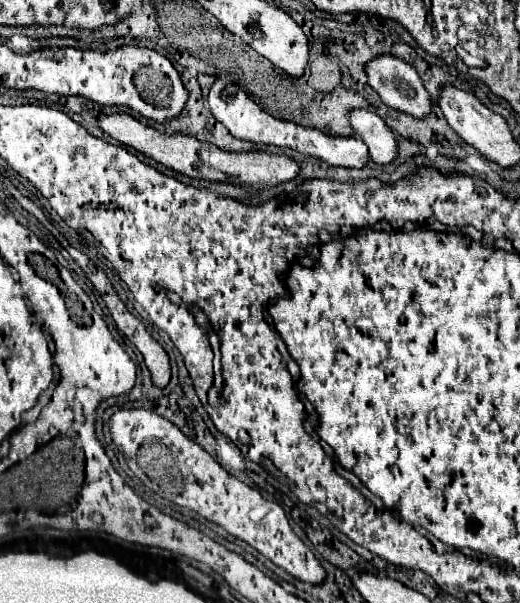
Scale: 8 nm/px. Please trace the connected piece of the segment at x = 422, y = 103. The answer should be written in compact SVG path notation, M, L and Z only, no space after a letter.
M382 54L368 64L366 74L368 74L368 82L380 94L380 98L386 106L390 106L398 112L410 114L414 118L426 118L432 112L432 96L424 88L422 78L414 70L414 66L410 66L408 62L392 56L392 54Z

